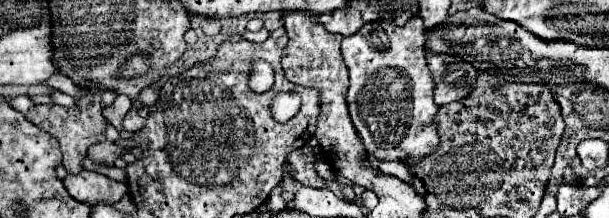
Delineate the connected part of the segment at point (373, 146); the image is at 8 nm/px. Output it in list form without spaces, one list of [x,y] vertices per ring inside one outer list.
[[[410,17],[406,25],[396,25],[392,19],[378,19],[362,25],[362,29],[342,39],[342,57],[350,71],[348,109],[354,127],[370,157],[380,161],[404,161],[406,157],[420,159],[438,147],[438,133],[434,129],[434,115],[438,105],[432,101],[432,77],[422,51],[422,17]]]

